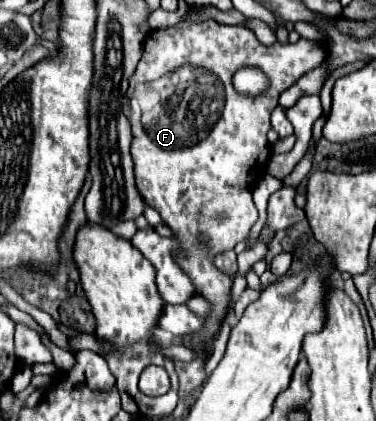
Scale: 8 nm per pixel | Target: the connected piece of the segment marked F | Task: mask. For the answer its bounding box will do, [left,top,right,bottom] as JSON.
[125,19,325,399]

